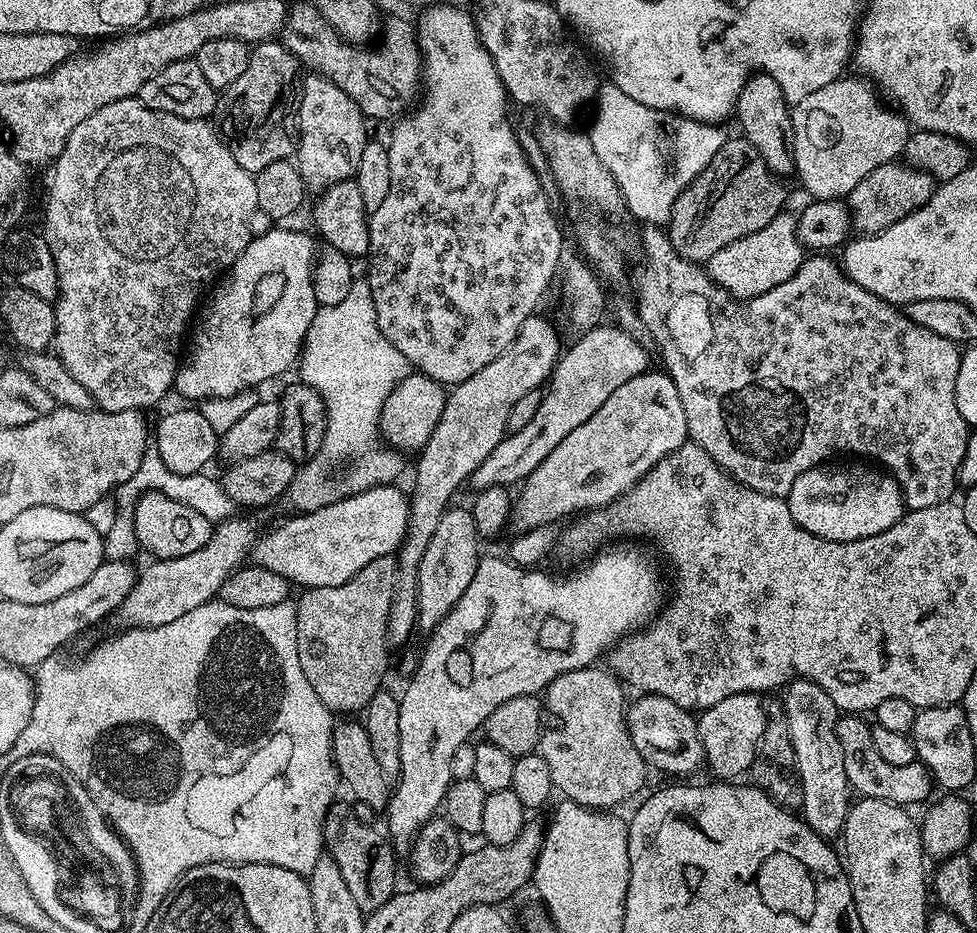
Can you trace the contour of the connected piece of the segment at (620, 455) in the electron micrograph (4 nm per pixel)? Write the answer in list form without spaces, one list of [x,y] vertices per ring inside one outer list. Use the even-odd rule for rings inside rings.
[[[649,370],[642,373],[641,376],[630,378],[630,382],[618,386],[618,390],[614,390],[614,394],[610,394],[610,398],[606,398],[606,402],[602,402],[602,406],[598,406],[598,410],[594,410],[594,414],[590,414],[590,418],[586,418],[586,422],[582,422],[582,426],[570,430],[570,434],[566,434],[566,438],[562,438],[562,442],[558,442],[558,446],[554,446],[554,450],[550,450],[550,454],[543,462],[522,481],[518,488],[520,493],[515,493],[514,496],[512,515],[510,517],[511,527],[516,527],[515,531],[517,533],[528,532],[531,528],[555,525],[557,523],[555,520],[565,519],[564,521],[567,521],[577,514],[592,512],[596,508],[604,508],[606,505],[614,503],[623,492],[629,492],[650,469],[658,462],[662,462],[662,458],[674,454],[674,450],[678,450],[687,440],[686,410],[682,410],[682,398],[678,398],[678,390],[674,386],[672,377],[662,370],[657,370],[657,372]]]

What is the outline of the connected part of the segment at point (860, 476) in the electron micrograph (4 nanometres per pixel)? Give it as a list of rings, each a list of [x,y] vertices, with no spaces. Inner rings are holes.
[[[821,466],[806,470],[806,474],[798,474],[794,478],[794,486],[790,486],[787,494],[788,509],[802,526],[810,534],[818,538],[826,538],[834,542],[854,542],[858,538],[870,538],[874,534],[882,534],[882,530],[890,530],[894,522],[904,517],[906,511],[904,499],[900,493],[898,482],[887,471],[872,468],[828,468],[832,466]]]

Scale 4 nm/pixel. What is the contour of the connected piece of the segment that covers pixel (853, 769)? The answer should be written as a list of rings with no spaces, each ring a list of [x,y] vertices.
[[[844,714],[836,722],[838,742],[842,746],[842,766],[846,766],[849,789],[866,800],[881,800],[901,806],[922,803],[934,789],[927,766],[919,762],[910,766],[890,766],[890,762],[885,762],[878,750],[874,750],[873,725],[864,720],[867,719],[860,714]]]

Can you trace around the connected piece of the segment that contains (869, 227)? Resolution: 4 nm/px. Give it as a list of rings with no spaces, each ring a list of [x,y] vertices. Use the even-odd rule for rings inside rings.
[[[893,162],[870,170],[858,186],[846,197],[846,205],[851,212],[851,227],[865,236],[877,236],[886,226],[894,226],[906,214],[920,208],[936,192],[938,182],[930,174],[919,172],[916,168],[903,162]]]

